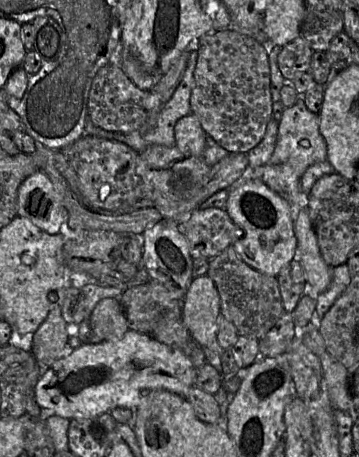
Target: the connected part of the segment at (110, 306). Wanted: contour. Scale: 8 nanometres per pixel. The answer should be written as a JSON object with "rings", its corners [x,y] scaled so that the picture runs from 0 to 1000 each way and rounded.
{"rings":[[[320,652],[276,659],[248,705],[259,729],[287,746],[334,744],[359,722],[345,676]]]}

